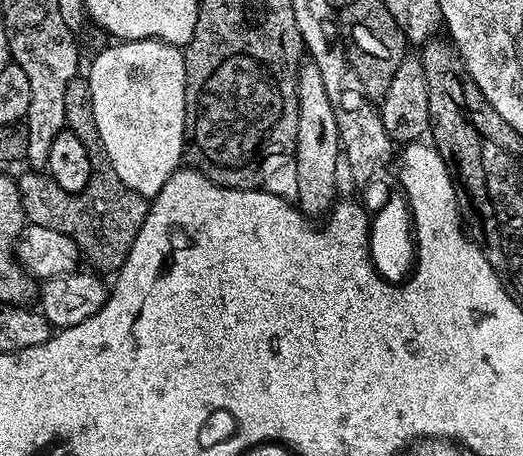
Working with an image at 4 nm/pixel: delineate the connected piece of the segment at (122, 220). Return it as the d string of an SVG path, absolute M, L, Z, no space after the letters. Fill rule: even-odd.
M78 76L71 80L71 84L67 84L67 96L63 96L63 104L65 105L66 127L72 134L79 136L83 148L87 148L87 156L91 156L91 180L87 180L87 184L80 192L72 194L71 192L63 192L63 188L59 188L59 184L55 184L55 180L49 177L48 173L25 172L25 175L20 175L17 178L21 211L25 213L25 221L28 225L52 228L55 232L61 232L63 236L71 239L81 249L84 261L90 262L94 266L90 266L94 271L110 270L110 272L116 272L121 269L131 252L131 244L149 211L149 202L146 195L136 194L128 190L119 180L119 176L115 176L115 168L111 168L111 164L107 160L103 140L99 140L99 127L95 124L95 112L91 104L91 88L88 77Z

